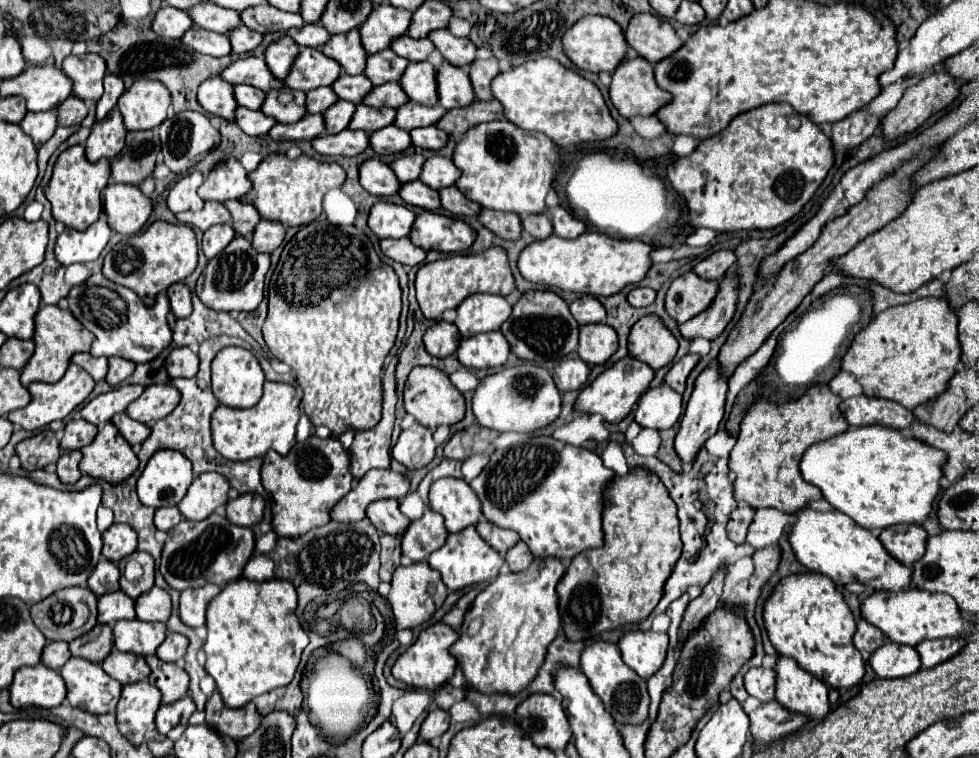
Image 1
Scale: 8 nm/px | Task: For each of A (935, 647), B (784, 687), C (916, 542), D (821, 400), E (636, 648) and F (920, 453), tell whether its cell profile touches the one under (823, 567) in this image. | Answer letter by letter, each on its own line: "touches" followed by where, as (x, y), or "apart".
A: apart
B: apart
C: touches (889, 553)
D: touches (800, 509)
E: apart
F: touches (854, 521)

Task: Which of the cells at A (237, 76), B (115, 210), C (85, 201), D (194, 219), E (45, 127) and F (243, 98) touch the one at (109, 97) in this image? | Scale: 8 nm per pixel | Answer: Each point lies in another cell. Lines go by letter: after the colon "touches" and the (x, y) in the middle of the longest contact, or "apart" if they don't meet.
A: apart
B: apart
C: apart
D: apart
E: apart
F: apart

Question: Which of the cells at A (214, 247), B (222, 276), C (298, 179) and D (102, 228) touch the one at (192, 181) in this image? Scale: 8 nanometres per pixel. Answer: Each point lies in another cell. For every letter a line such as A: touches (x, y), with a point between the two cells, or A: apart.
A: apart
B: apart
C: apart
D: apart

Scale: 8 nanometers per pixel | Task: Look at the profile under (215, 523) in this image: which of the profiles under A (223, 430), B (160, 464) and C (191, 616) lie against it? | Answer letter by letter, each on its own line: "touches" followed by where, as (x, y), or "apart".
A: apart
B: apart
C: touches (203, 585)

